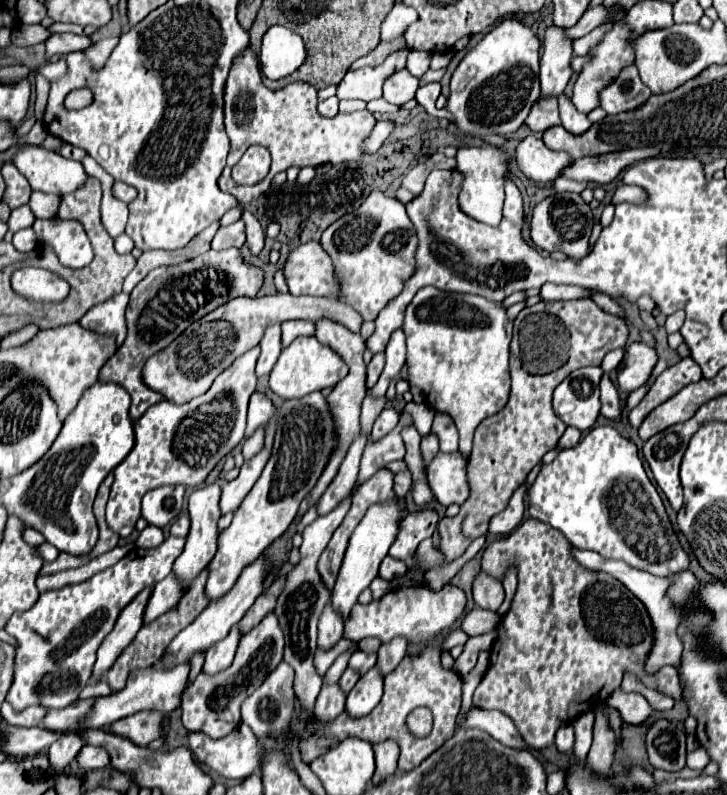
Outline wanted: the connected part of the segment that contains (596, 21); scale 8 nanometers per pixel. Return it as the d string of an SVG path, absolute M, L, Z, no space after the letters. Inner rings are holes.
M603 6L589 8L589 10L585 12L585 16L583 16L573 28L569 28L569 30L565 32L565 36L567 36L569 40L577 40L577 38L589 34L593 28L597 28L597 26L601 24L601 20L607 18L607 14L609 14L609 12L607 12Z

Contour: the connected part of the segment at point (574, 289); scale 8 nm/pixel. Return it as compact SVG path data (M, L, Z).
M545 284L541 288L543 300L577 300L577 298L591 298L591 292L587 288L579 286L557 286L557 284Z

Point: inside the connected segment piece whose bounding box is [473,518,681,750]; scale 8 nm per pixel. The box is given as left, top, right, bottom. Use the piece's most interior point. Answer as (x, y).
(570, 633)

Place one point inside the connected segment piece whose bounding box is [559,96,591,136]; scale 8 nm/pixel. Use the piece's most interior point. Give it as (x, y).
(575, 122)

